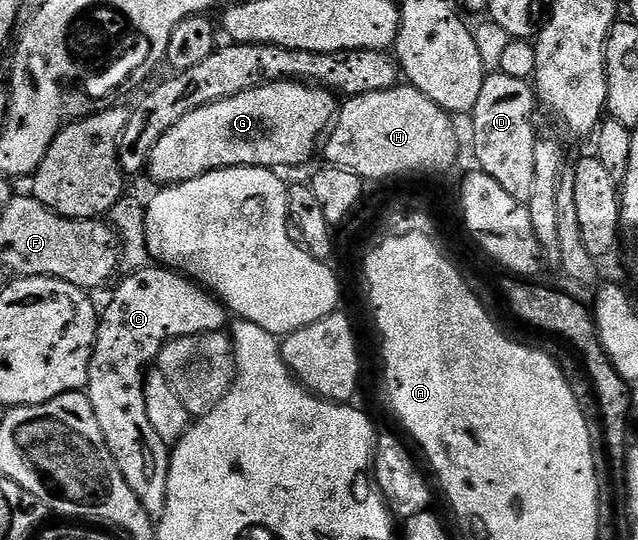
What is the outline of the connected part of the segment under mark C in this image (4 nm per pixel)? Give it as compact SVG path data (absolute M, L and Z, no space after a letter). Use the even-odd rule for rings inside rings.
M146 266L137 271L130 271L128 274L122 275L123 278L117 284L117 289L113 292L113 297L109 300L109 305L103 308L99 316L97 325L97 340L93 344L93 357L89 363L89 382L87 385L87 395L91 406L95 410L95 418L99 418L99 430L103 430L103 438L107 442L107 450L111 450L111 458L115 458L115 466L119 466L119 474L123 474L123 478L127 482L127 486L131 486L131 490L135 494L135 498L139 498L139 502L143 506L143 510L147 510L147 514L154 518L159 518L165 512L167 506L167 478L169 477L169 457L171 455L170 445L164 444L158 434L155 434L154 427L151 426L150 419L147 418L147 406L144 400L144 384L147 369L156 361L161 347L167 340L174 339L178 336L199 336L206 332L220 332L226 326L225 316L227 317L227 309L216 296L210 294L200 284L189 279L188 276L171 268L164 266Z

